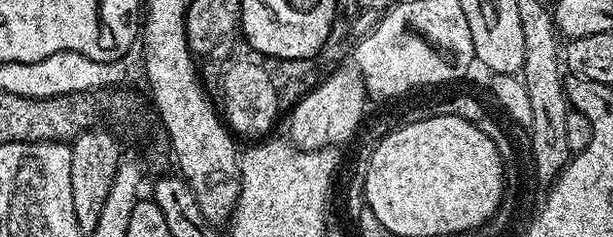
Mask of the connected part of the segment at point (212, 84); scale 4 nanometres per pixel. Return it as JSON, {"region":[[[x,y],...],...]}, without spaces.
{"region":[[[247,43],[231,44],[220,44],[210,55],[203,57],[204,91],[225,125],[237,137],[267,137],[276,119],[292,108],[288,102],[288,80],[304,80],[304,84],[300,84],[300,93],[304,96],[316,87],[322,73],[312,65],[311,59],[279,60],[273,56],[264,56],[258,50],[248,47]]]}

